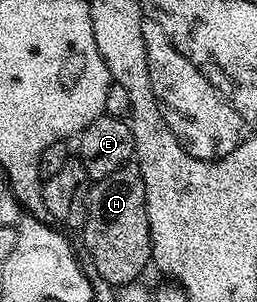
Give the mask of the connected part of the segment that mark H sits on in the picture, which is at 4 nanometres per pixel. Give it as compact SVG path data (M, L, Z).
M130 164L111 172L111 176L96 179L89 188L87 204L87 220L83 227L85 234L85 250L88 261L99 268L99 276L114 286L126 286L129 282L138 281L145 269L150 269L153 249L151 248L151 232L147 220L147 204L145 203L145 185L143 176L136 165Z

